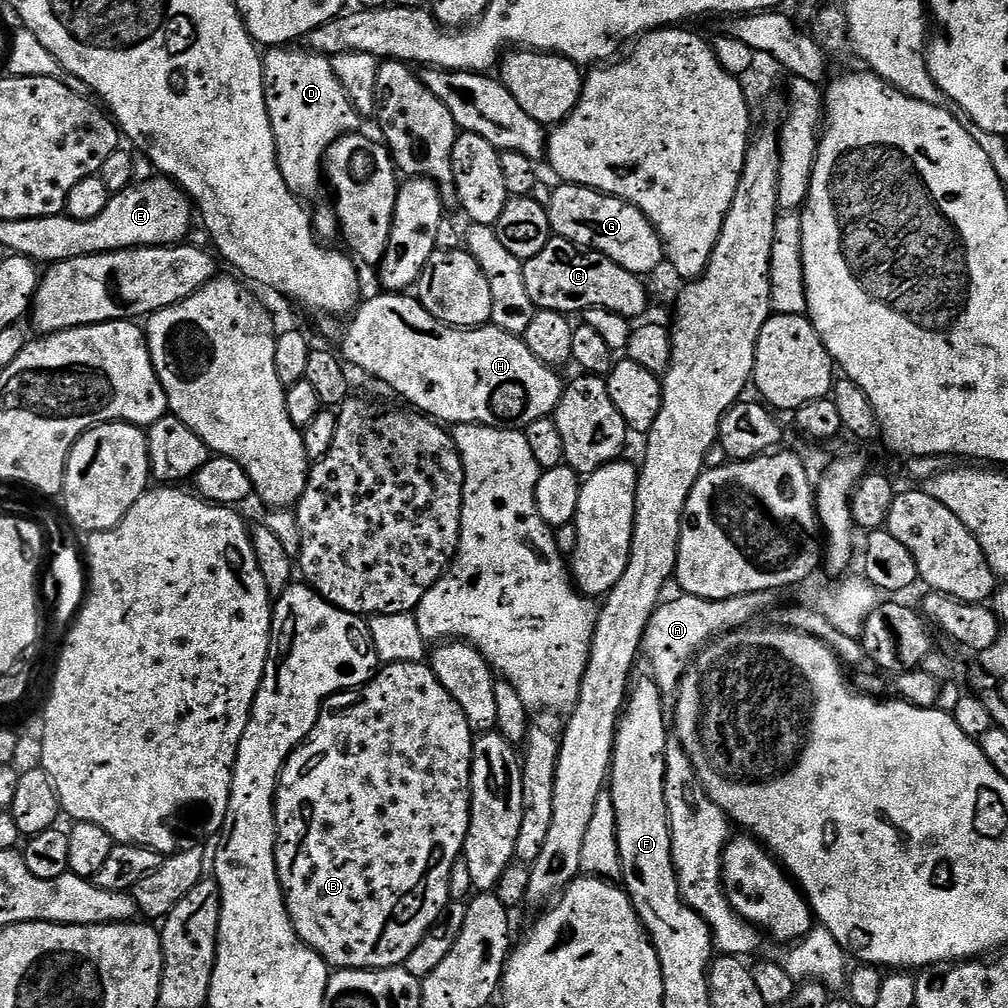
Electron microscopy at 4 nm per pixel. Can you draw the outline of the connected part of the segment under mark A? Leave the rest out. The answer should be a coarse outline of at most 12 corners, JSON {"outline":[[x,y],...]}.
{"outline":[[767,592],[676,594],[654,610],[643,655],[672,694],[697,652],[768,608]]}

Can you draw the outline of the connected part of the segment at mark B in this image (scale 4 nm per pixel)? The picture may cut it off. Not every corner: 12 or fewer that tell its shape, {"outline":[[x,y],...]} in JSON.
{"outline":[[427,663],[330,697],[276,786],[288,917],[398,968],[450,903],[474,734]]}

